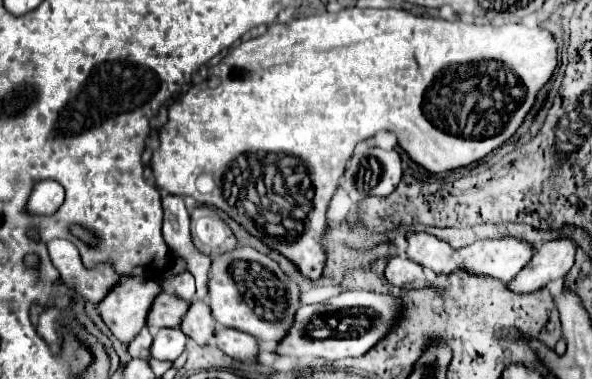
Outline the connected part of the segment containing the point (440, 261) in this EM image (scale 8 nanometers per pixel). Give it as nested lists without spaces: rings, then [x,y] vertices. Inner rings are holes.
[[[425,232],[409,234],[407,242],[409,242],[409,248],[407,248],[409,258],[435,274],[453,274],[457,270],[463,270],[463,272],[469,272],[469,276],[493,276],[501,282],[511,280],[533,256],[533,246],[523,240],[517,240],[517,238],[481,240],[471,246],[465,246],[461,250],[455,250],[447,242],[441,242],[439,238],[425,234]]]

